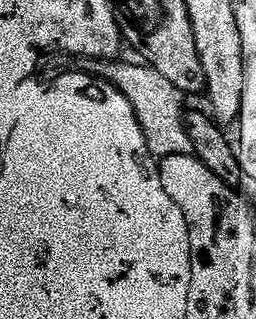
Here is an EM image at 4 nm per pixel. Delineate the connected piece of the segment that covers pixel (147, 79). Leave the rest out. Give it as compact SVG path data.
M78 57L76 72L90 77L101 77L111 83L131 103L135 115L139 119L139 127L143 127L143 135L147 139L147 147L153 156L160 159L171 155L190 155L193 152L191 135L185 121L186 94L182 93L171 79L159 75L151 66L144 63L124 65L124 60L103 61L100 57Z

